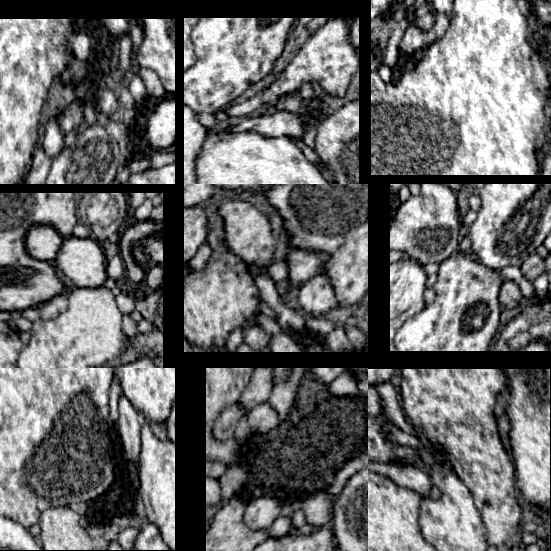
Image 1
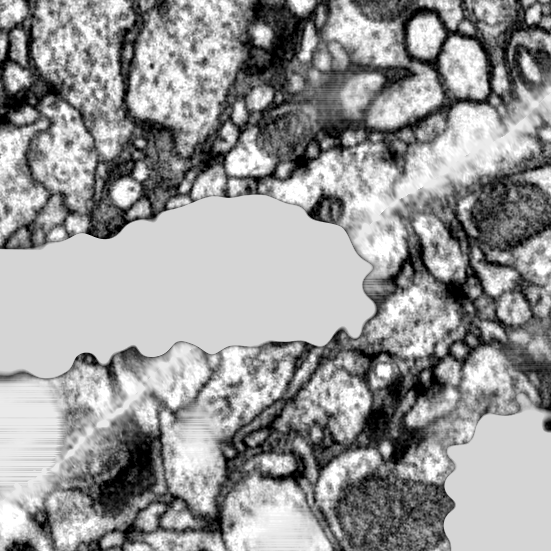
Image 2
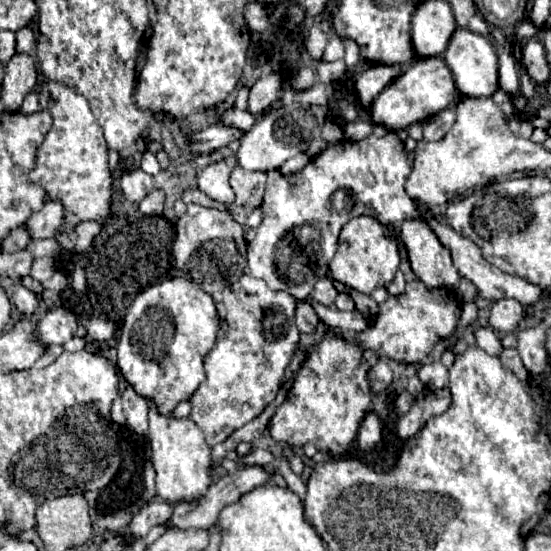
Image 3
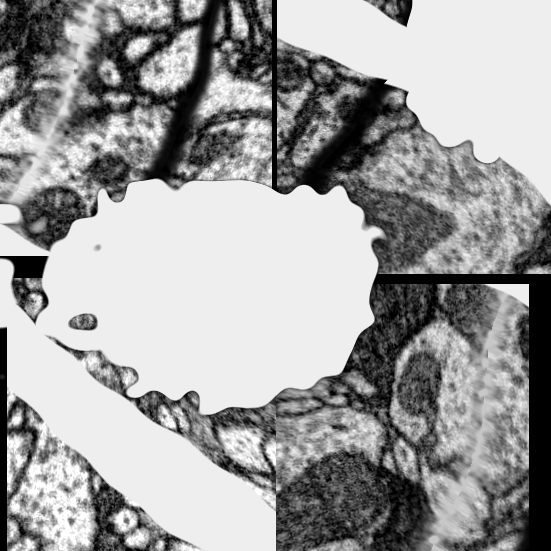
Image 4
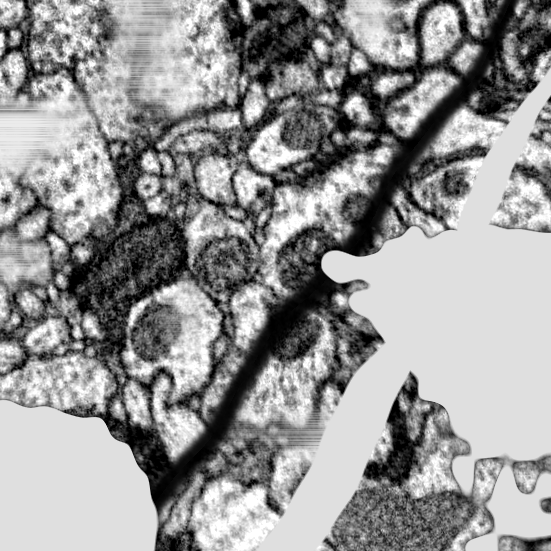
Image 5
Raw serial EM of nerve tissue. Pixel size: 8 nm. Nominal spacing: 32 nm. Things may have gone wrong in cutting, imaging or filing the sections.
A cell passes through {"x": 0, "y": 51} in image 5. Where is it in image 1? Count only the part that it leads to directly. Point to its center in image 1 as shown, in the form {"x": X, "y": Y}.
{"x": 370, "y": 402}

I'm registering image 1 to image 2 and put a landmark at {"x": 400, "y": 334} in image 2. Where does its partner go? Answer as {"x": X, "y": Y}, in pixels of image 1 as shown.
{"x": 197, "y": 319}

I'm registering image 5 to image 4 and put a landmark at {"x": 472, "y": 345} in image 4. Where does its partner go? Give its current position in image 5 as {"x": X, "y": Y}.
{"x": 217, "y": 307}

